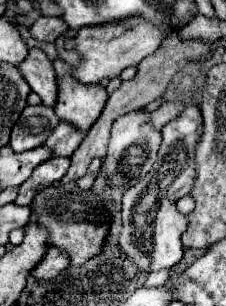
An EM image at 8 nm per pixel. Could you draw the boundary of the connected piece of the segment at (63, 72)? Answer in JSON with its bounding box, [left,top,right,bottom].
[54,59,108,133]

